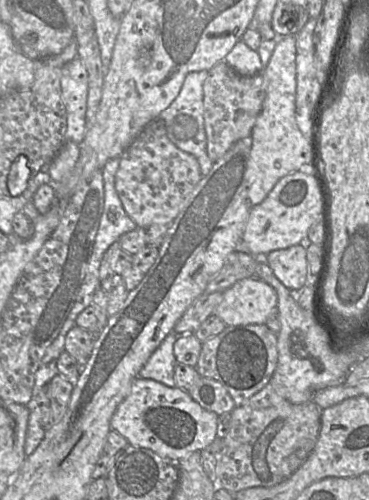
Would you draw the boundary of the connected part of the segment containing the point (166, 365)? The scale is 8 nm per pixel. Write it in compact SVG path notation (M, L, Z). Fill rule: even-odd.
M174 332L164 338L140 370L139 378L155 380L168 387L176 387L174 369L177 360L173 350L176 338Z

